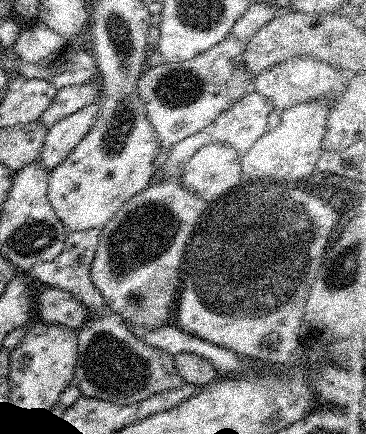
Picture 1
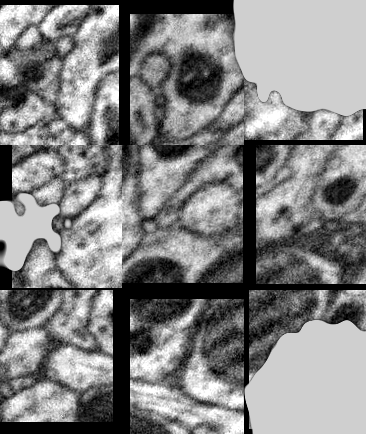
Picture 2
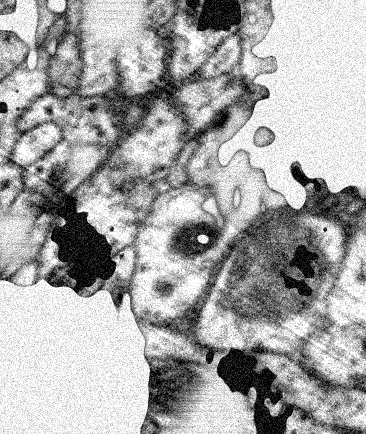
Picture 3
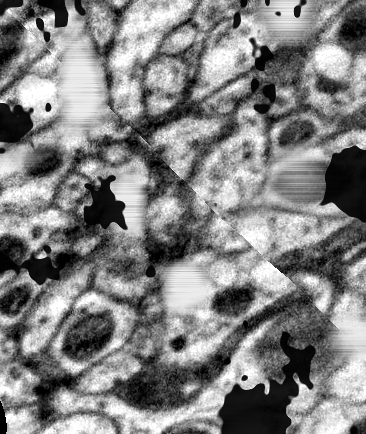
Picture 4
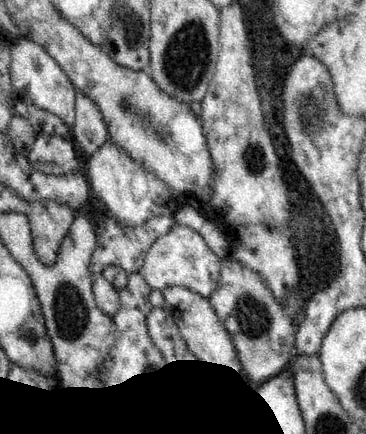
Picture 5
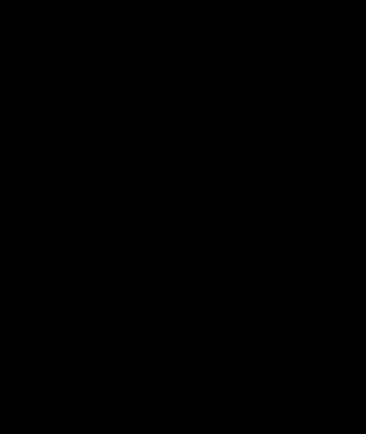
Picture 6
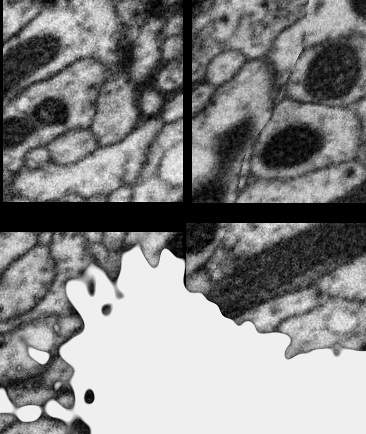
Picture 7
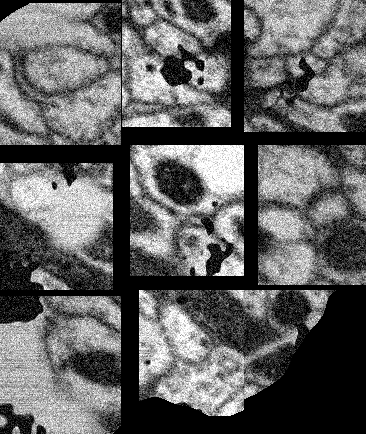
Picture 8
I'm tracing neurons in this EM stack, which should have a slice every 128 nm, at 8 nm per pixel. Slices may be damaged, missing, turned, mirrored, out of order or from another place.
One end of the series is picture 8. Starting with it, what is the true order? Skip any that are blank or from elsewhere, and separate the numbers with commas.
8, 7, 5, 4, 3, 2, 1

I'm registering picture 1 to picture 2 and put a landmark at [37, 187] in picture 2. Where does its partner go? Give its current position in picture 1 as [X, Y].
[30, 120]

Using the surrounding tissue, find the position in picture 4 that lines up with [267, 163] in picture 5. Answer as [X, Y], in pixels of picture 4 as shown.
[239, 315]

